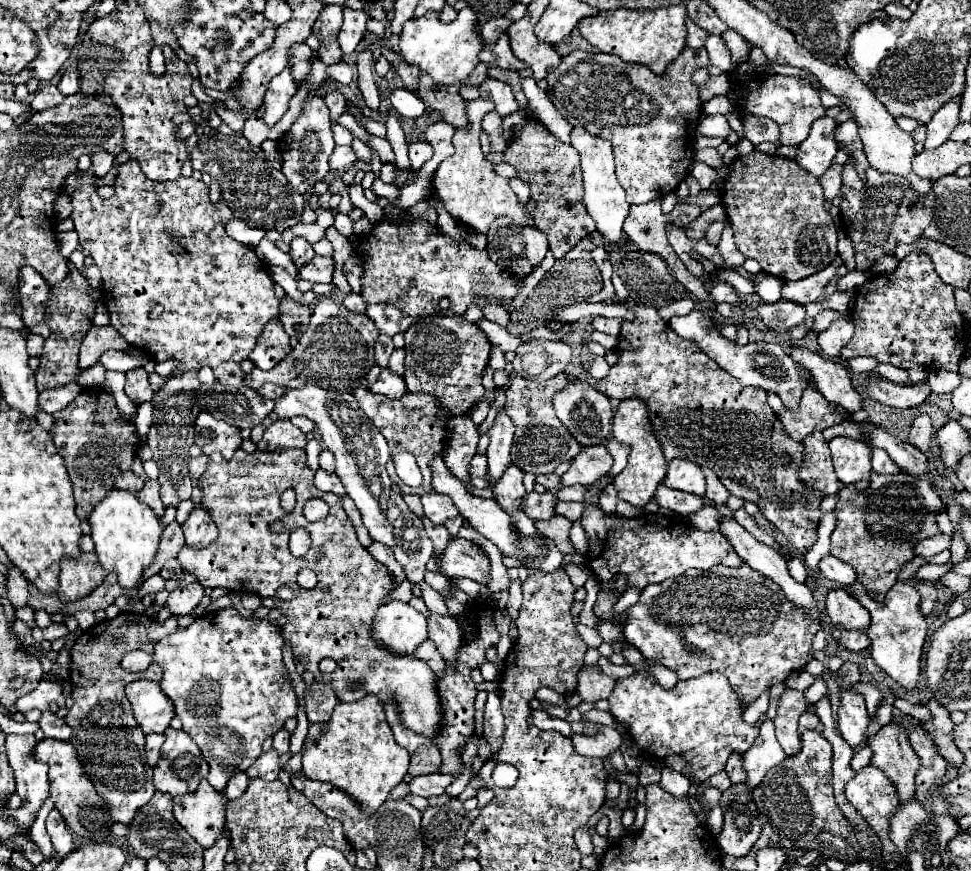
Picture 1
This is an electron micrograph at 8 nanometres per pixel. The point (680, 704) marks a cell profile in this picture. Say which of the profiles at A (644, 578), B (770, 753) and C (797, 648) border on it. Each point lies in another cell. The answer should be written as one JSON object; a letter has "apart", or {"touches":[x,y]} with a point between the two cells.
{"A":"apart","B":{"touches":[753,741]},"C":{"touches":[727,680]}}

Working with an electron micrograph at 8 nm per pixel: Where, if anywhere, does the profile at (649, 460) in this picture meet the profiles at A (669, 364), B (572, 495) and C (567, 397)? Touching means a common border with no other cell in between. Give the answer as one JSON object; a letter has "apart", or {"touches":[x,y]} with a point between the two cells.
{"A":{"touches":[650,423]},"B":"apart","C":{"touches":[611,425]}}

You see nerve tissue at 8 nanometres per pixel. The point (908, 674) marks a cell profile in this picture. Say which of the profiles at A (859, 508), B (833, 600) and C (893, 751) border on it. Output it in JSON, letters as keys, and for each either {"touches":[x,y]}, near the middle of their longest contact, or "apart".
{"A":{"touches":[870,596]},"B":{"touches":[870,618]},"C":"apart"}

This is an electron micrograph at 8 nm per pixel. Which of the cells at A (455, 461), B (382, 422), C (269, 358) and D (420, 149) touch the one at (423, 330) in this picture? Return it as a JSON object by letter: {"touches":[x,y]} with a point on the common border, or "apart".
{"A":{"touches":[457,415]},"B":{"touches":[434,397]},"C":"apart","D":"apart"}

